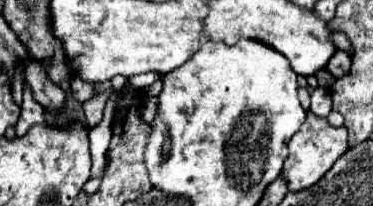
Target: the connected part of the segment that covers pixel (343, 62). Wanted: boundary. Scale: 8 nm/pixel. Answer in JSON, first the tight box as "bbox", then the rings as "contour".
{"bbox":[327,51,351,79],"contour":[[[337,51],[337,55],[333,55],[333,59],[327,65],[327,71],[339,79],[341,75],[347,75],[351,69],[351,57],[345,51]]]}

